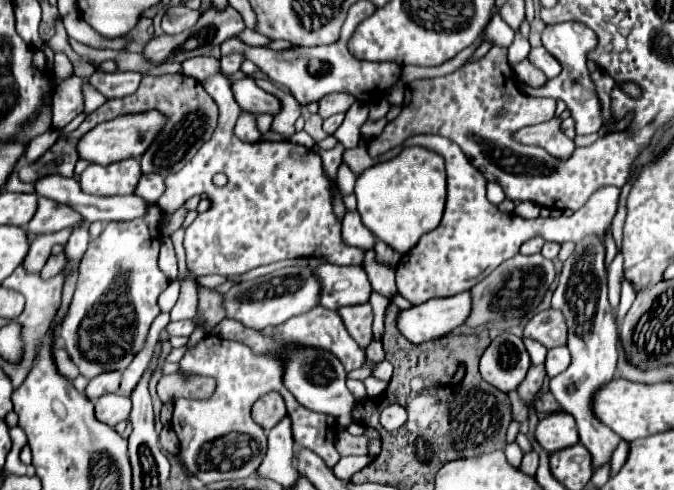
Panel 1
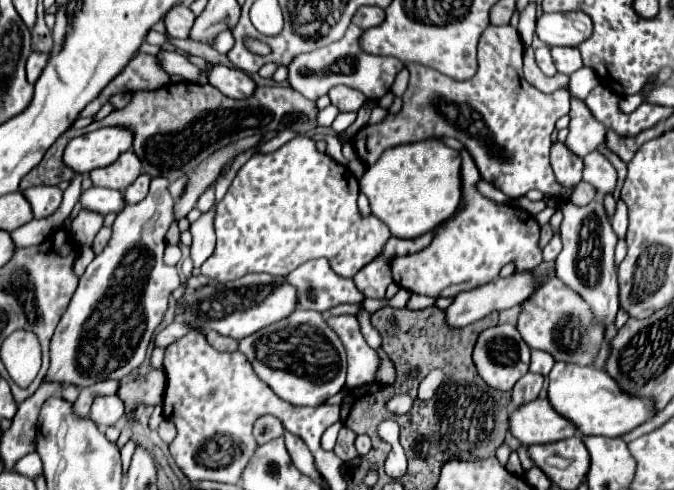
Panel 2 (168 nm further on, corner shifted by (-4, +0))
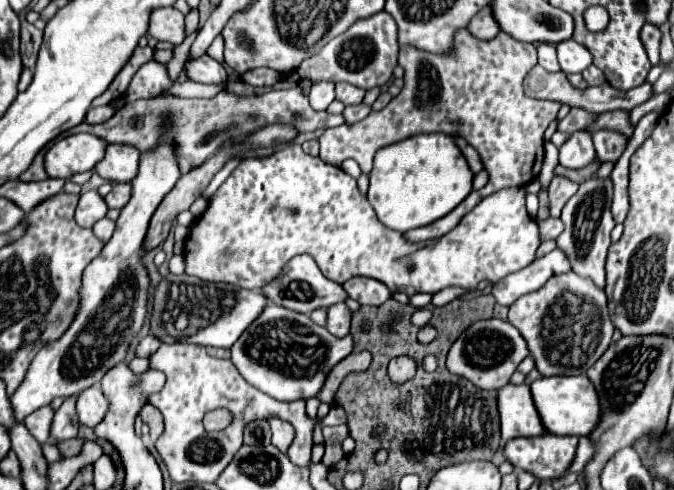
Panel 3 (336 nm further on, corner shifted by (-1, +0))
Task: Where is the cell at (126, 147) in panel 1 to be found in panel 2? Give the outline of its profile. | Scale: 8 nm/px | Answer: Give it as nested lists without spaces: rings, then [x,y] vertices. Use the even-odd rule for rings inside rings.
[[[99,128],[95,132],[73,138],[63,154],[63,162],[75,174],[109,166],[125,150],[131,148],[133,134],[127,128]]]

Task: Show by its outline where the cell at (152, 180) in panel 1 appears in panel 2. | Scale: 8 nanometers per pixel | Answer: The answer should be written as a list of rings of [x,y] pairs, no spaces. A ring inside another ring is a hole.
[[[141,174],[131,186],[127,186],[127,188],[123,190],[125,202],[127,202],[127,204],[137,204],[137,202],[141,202],[141,200],[147,196],[147,192],[149,192],[149,182],[151,182],[151,176]]]

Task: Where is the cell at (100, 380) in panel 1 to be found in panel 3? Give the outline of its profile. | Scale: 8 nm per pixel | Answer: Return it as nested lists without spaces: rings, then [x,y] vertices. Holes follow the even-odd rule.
[[[68,396],[64,404],[56,410],[54,422],[52,422],[52,440],[66,440],[74,438],[78,434],[78,416],[76,416],[76,398],[78,396]]]

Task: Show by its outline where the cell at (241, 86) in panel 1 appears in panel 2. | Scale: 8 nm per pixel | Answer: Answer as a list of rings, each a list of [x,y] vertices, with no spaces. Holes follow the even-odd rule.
[[[213,66],[209,74],[209,82],[225,96],[237,98],[237,100],[249,98],[255,90],[255,82],[245,72],[237,68],[227,68],[227,66]]]

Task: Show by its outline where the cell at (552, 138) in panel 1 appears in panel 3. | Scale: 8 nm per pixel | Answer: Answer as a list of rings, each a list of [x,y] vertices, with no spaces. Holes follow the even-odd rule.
[[[554,176],[554,180],[550,182],[548,188],[548,198],[550,198],[550,216],[552,218],[560,218],[560,212],[564,208],[564,204],[576,194],[578,184],[568,180],[566,176]]]

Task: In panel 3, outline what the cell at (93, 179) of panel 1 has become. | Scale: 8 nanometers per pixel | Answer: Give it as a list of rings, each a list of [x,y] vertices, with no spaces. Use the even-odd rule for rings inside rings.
[[[110,144],[106,156],[100,160],[100,164],[94,166],[94,172],[112,184],[132,182],[138,174],[138,158],[140,154],[134,146]]]

